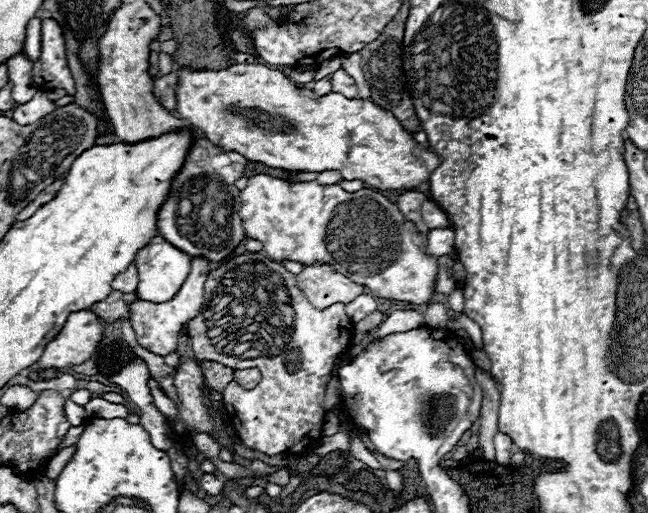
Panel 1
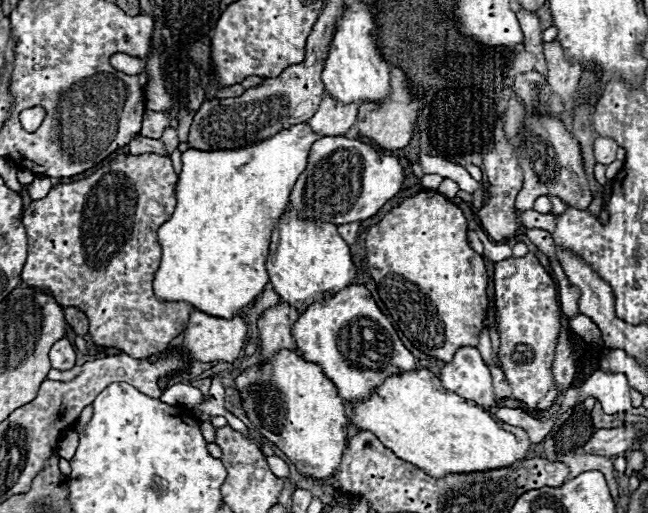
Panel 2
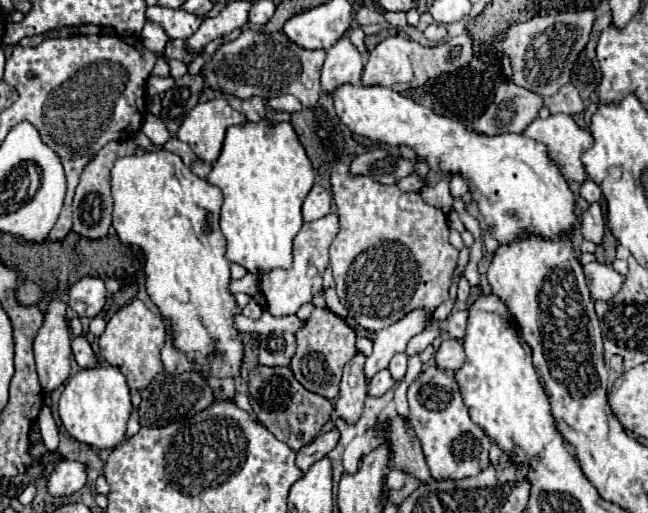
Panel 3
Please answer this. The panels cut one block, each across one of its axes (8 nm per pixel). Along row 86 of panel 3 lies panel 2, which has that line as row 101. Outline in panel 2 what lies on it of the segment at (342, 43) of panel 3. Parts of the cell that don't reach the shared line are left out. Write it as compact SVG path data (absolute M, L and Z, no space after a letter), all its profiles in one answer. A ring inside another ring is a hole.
M326 96L308 124L318 136L344 136L354 126L356 114L358 106L342 106L334 98Z

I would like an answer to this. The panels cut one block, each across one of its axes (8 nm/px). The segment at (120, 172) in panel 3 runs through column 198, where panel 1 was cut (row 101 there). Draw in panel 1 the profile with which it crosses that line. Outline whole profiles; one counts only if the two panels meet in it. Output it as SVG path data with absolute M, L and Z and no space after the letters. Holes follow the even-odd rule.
M234 64L226 70L220 70L220 72L214 72L214 70L186 70L186 68L180 68L178 70L182 82L178 86L178 106L176 106L176 116L178 118L186 118L192 126L196 126L202 134L206 134L206 138L210 142L214 142L216 146L222 146L222 150L226 152L238 152L242 154L244 158L252 160L252 162L262 162L270 168L282 168L282 170L296 170L296 172L326 172L326 170L336 170L342 174L344 180L362 180L366 184L370 184L372 188L378 188L378 190L416 190L420 184L428 182L430 180L430 174L436 170L436 166L440 166L440 156L434 152L434 150L428 150L424 148L422 144L418 144L412 134L408 130L402 128L402 124L390 114L386 112L384 108L380 108L378 104L370 102L370 100L360 100L360 98L346 98L342 94L336 94L336 92L330 92L326 96L314 96L312 90L306 90L306 88L298 88L292 80L286 78L286 74L278 72L278 70L272 70L264 64Z

